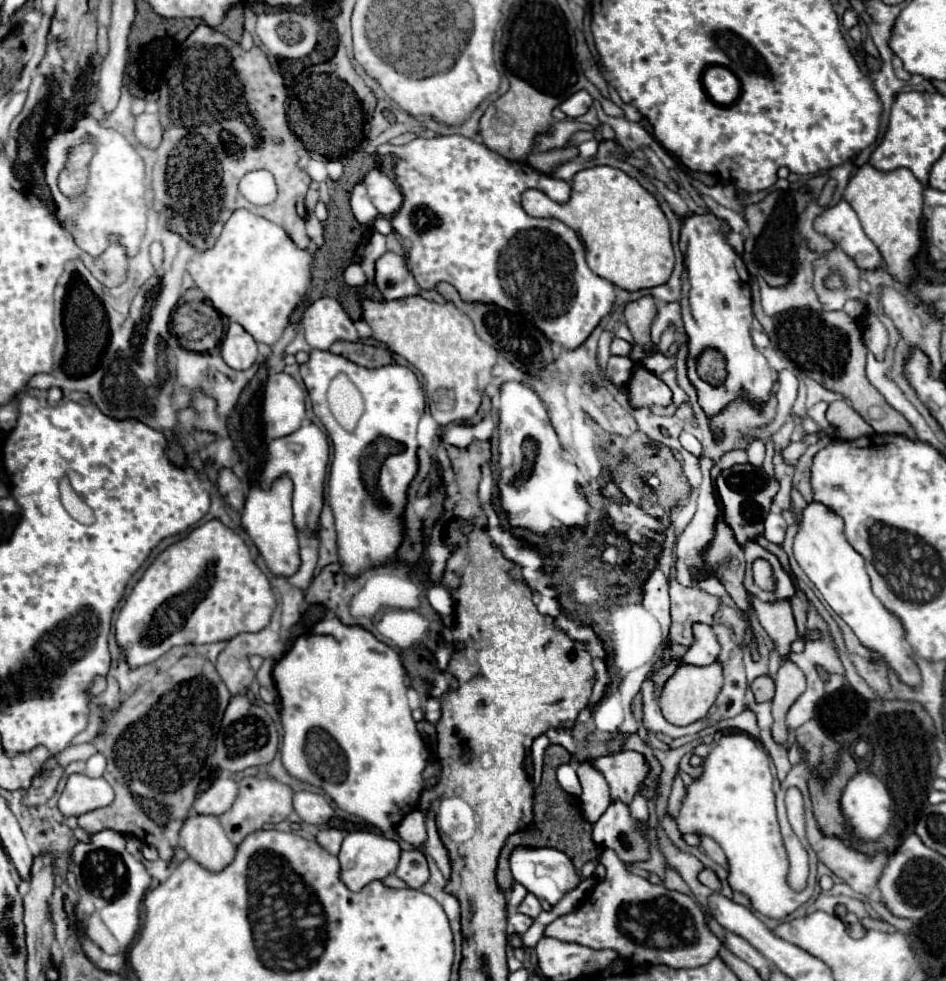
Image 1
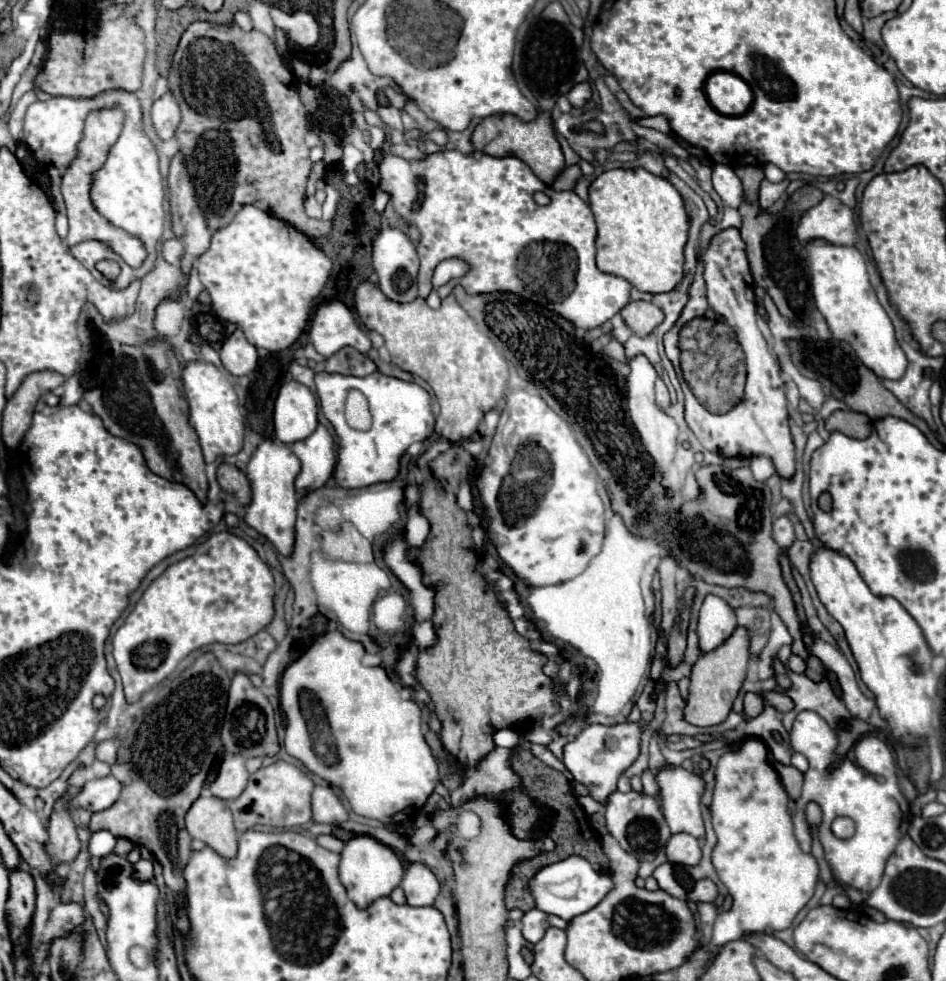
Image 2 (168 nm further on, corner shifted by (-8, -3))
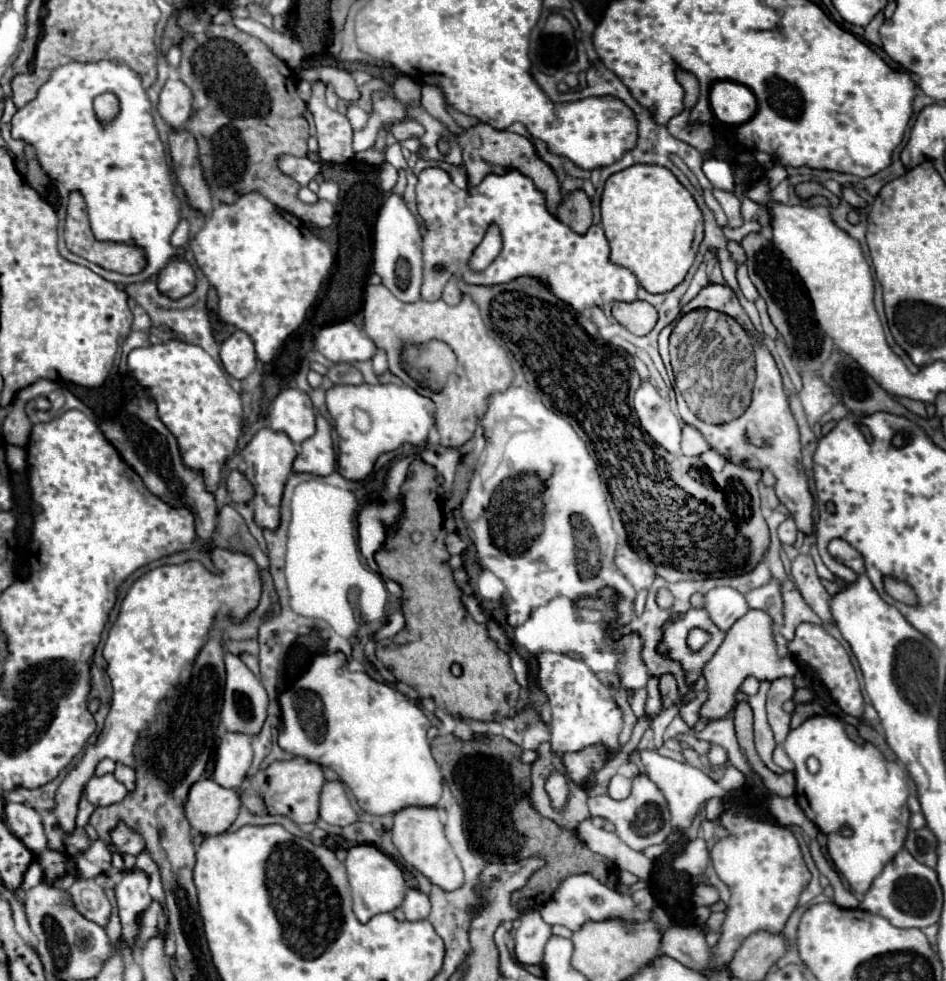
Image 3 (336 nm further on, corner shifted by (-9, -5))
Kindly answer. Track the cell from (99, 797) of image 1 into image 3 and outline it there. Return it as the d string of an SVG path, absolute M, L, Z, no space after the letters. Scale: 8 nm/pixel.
M113 774L93 776L85 788L85 796L93 806L109 806L121 802L127 796L127 790L121 782L115 780Z

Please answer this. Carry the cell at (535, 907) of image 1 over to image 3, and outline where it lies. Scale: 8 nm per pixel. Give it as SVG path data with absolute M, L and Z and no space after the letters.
M537 910L523 912L519 920L521 926L515 932L515 956L521 964L539 964L543 948L551 936L551 926L541 920Z

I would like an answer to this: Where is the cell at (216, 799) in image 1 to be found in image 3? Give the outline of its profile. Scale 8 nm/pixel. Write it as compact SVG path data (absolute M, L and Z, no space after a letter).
M225 732L221 736L221 744L217 750L217 764L213 772L213 780L223 788L237 788L251 766L251 738L245 734Z

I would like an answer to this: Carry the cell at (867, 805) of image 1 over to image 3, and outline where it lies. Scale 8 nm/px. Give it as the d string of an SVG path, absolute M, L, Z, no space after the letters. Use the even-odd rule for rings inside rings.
M831 716L807 718L801 726L789 732L781 748L795 762L795 798L799 806L805 810L807 818L829 836L829 856L837 870L847 878L851 890L865 894L869 884L873 884L883 872L885 864L903 848L909 832L909 790L903 778L903 768L885 760L873 744L867 742L865 746L857 746L851 742L843 730L843 722ZM809 756L815 756L821 764L817 774L811 774L805 766ZM843 824L851 826L851 838L837 834Z

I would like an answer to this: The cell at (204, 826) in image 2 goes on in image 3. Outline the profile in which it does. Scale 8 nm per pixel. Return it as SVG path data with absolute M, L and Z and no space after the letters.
M199 780L189 790L185 816L197 834L217 836L229 830L239 808L235 790L221 788L213 780Z

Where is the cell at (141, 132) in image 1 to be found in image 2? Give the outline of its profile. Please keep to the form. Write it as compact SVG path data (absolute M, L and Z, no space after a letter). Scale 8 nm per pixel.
M166 92L162 98L158 98L152 106L152 122L162 140L168 140L174 136L178 124L180 124L180 108L172 96L172 92Z

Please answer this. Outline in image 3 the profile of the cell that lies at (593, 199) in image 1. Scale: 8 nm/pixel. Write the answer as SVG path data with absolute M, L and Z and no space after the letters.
M635 164L607 178L601 194L601 226L611 246L613 264L629 268L637 276L639 284L651 294L671 292L681 284L703 238L703 216L693 196L671 174L671 170L651 164Z

